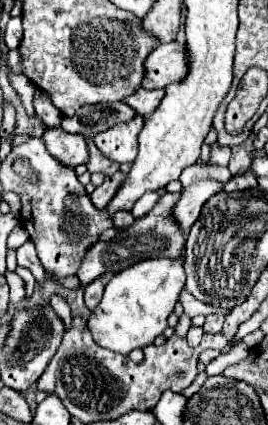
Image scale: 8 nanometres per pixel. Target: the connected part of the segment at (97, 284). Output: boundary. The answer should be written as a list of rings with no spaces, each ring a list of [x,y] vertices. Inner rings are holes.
[[[105,273],[105,275],[97,277],[95,281],[91,281],[91,283],[85,287],[85,305],[87,305],[89,309],[93,309],[93,307],[99,303],[99,299],[101,299],[101,295],[103,295],[103,289],[105,289],[105,283],[107,283],[111,277],[113,277],[113,273]]]

